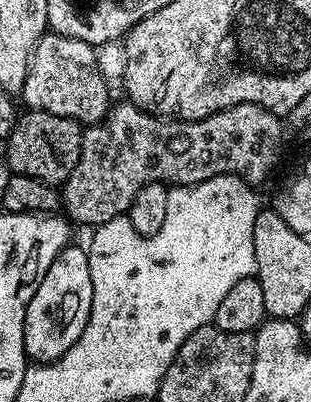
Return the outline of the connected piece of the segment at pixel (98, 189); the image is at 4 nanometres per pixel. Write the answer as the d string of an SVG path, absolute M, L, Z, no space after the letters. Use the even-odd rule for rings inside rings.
M128 99L122 102L122 105L114 104L110 108L104 121L88 126L83 132L79 163L75 163L75 171L71 171L60 190L63 213L70 222L78 221L81 225L96 227L128 214L135 195L139 195L147 183L156 181L173 185L198 185L215 175L236 173L249 185L260 187L280 163L281 152L285 149L286 122L278 114L258 105L236 105L198 121L175 121L143 111Z

